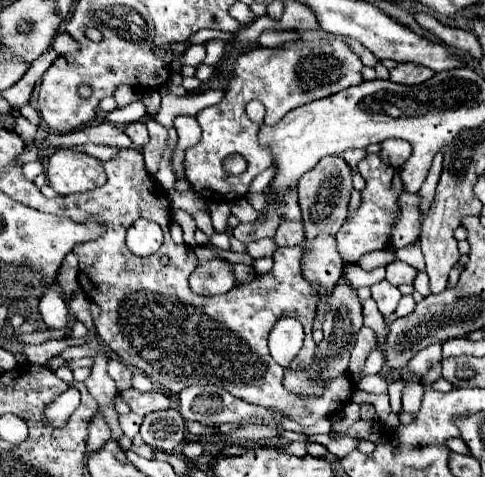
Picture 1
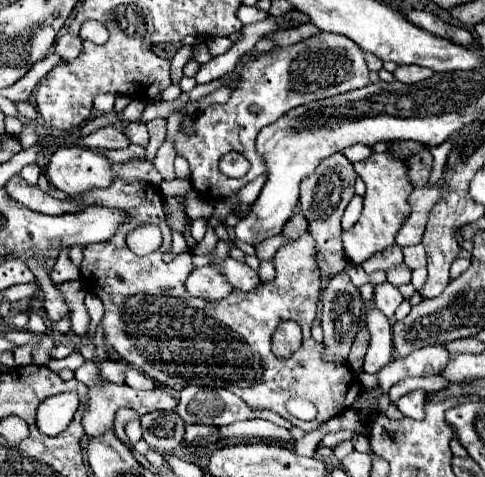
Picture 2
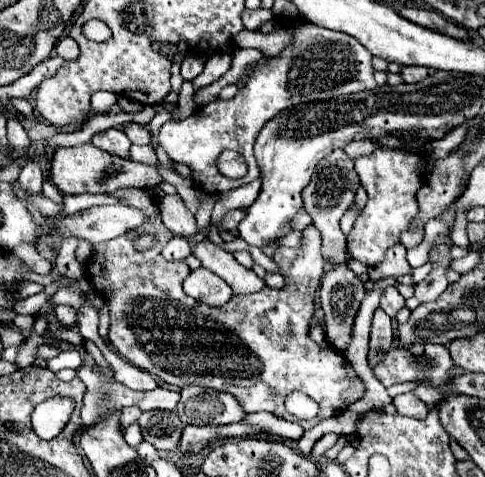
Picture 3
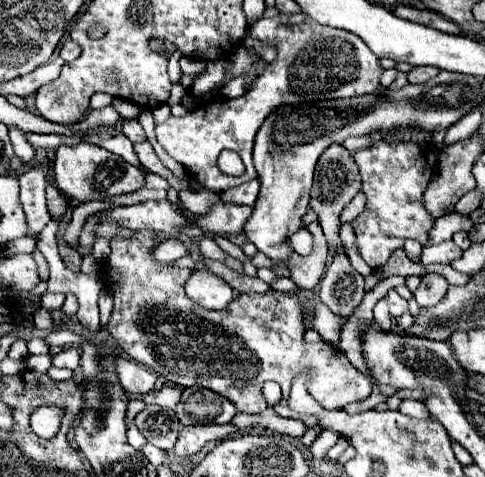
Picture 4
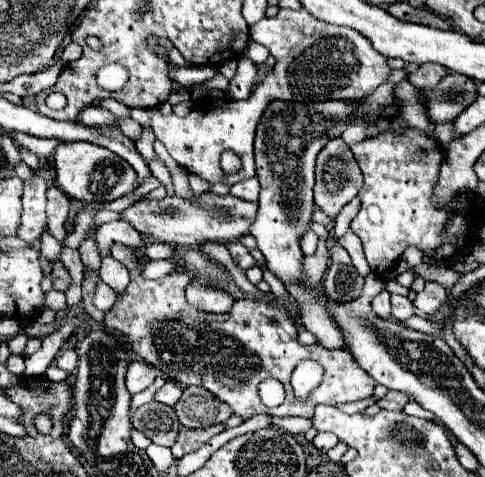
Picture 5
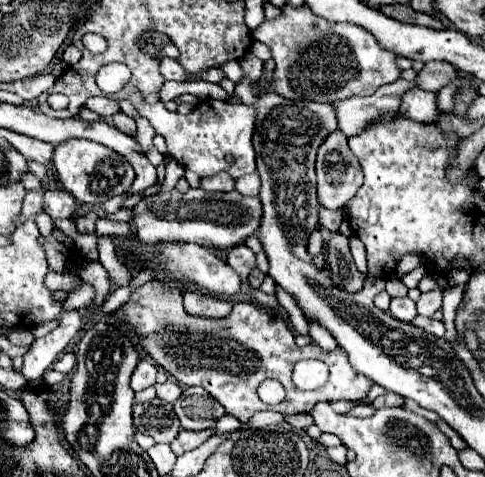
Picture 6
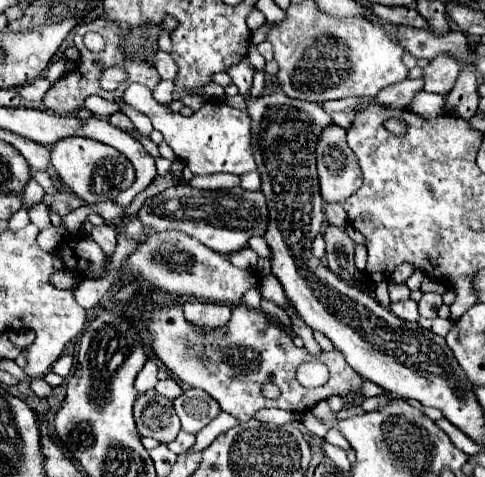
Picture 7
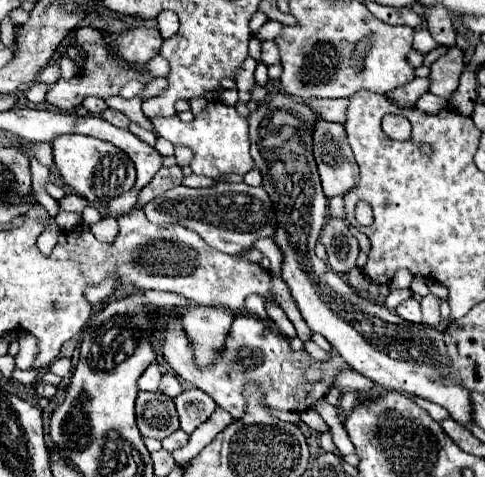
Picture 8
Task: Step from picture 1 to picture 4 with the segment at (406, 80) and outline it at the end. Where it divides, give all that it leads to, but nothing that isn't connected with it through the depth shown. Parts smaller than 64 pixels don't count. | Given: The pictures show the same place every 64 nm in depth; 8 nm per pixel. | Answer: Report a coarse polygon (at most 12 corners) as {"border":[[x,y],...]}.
{"border":[[414,66],[406,76],[410,84],[422,84],[440,70]]}

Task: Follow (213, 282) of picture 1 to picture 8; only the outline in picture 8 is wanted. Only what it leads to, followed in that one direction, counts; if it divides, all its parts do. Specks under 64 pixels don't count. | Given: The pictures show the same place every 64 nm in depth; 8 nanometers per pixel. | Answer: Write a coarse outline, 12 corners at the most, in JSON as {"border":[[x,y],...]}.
{"border":[[188,306],[182,322],[196,366],[214,362],[232,312]]}

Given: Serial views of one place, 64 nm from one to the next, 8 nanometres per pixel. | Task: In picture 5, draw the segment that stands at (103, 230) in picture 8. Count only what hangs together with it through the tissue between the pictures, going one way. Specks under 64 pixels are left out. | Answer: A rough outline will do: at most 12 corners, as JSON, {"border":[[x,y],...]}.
{"border":[[112,256],[102,258],[100,278],[118,294],[126,290],[128,270]]}

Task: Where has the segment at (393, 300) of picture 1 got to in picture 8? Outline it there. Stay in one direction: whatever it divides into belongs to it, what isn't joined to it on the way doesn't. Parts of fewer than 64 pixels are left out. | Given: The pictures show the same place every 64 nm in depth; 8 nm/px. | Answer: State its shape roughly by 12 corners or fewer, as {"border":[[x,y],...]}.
{"border":[[408,298],[396,308],[396,314],[406,320],[420,324],[420,304]]}

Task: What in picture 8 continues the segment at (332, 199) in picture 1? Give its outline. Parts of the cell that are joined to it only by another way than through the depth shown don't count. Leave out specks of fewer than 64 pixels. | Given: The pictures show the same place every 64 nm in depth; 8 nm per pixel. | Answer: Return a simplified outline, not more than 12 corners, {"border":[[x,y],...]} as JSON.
{"border":[[318,120],[314,158],[326,198],[356,186],[342,124]]}

